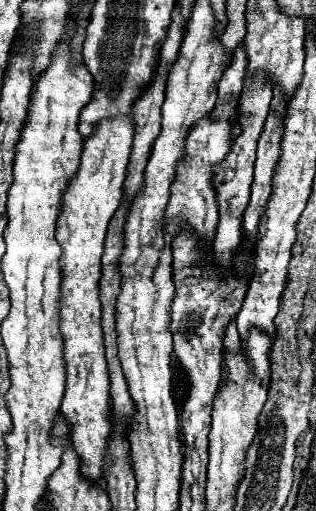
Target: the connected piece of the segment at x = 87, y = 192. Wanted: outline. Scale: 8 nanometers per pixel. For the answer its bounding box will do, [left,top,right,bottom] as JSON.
[56,116,134,484]

